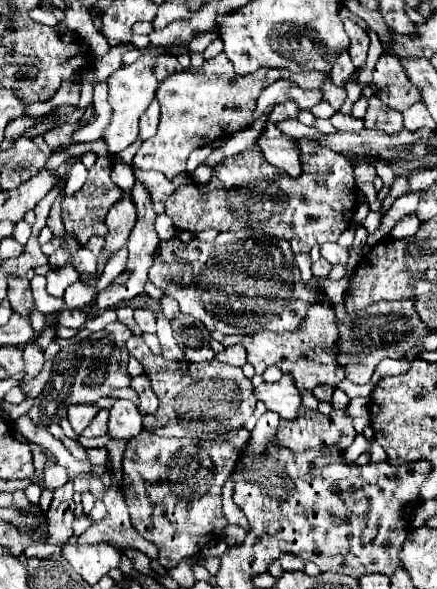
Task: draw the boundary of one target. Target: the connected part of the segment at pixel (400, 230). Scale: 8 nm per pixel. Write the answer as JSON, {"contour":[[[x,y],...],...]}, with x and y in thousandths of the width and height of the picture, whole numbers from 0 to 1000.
{"contour":[[[941,365],[941,368],[913,375],[913,379],[899,385],[899,392],[890,396],[890,402],[899,402],[899,406],[941,402],[941,399],[950,399],[950,392],[959,389],[959,382],[963,382],[963,375],[959,375],[950,365]]]}

